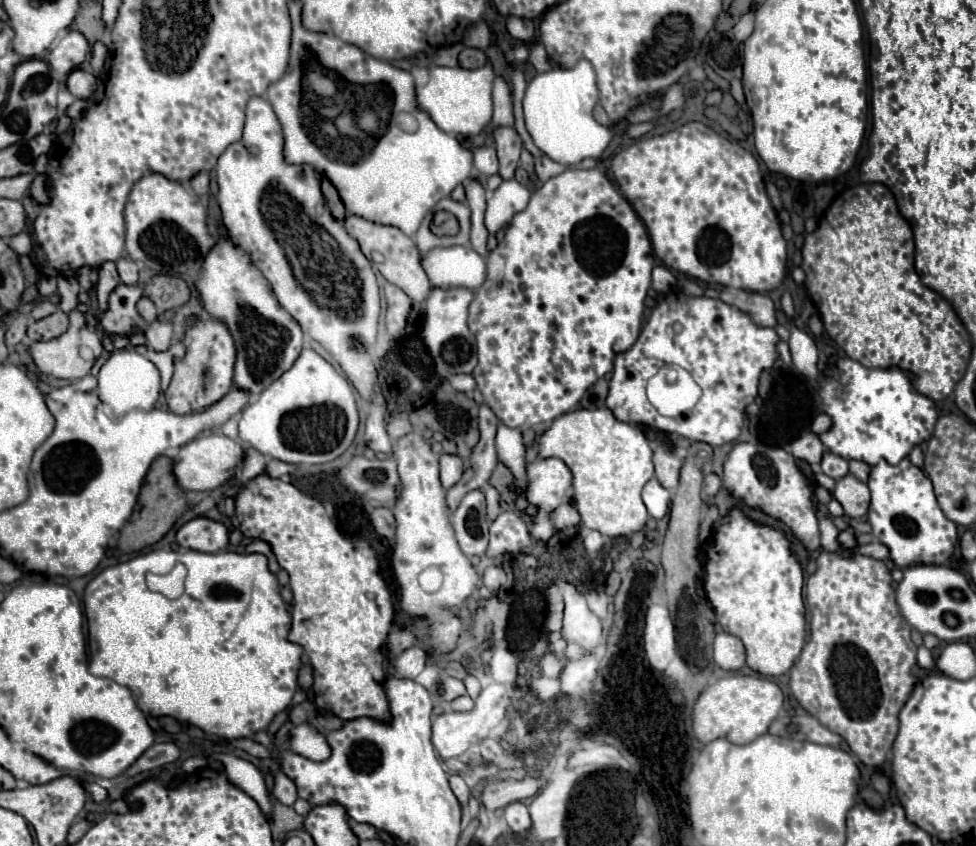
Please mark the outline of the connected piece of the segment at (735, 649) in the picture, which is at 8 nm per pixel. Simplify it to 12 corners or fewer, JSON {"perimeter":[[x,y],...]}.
{"perimeter":[[730,633],[714,639],[714,663],[724,671],[742,669],[744,643]]}

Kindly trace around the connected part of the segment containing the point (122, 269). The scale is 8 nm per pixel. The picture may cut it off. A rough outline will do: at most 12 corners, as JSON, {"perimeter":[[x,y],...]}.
{"perimeter":[[122,257],[116,261],[122,283],[138,283],[136,263]]}

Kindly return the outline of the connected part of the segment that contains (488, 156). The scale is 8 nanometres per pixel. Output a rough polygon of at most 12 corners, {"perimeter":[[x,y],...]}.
{"perimeter":[[476,147],[474,167],[480,175],[498,173],[494,147]]}

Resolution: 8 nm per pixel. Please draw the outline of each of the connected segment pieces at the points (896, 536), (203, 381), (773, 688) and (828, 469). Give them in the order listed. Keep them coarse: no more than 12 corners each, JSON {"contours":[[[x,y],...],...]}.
{"contours":[[[908,459],[870,471],[868,521],[904,569],[949,561],[958,531]],[[222,321],[186,329],[188,353],[164,393],[178,415],[232,389],[234,339]],[[722,677],[698,695],[692,729],[746,745],[782,703],[766,677]],[[824,453],[822,471],[832,479],[848,475],[848,461]]]}

